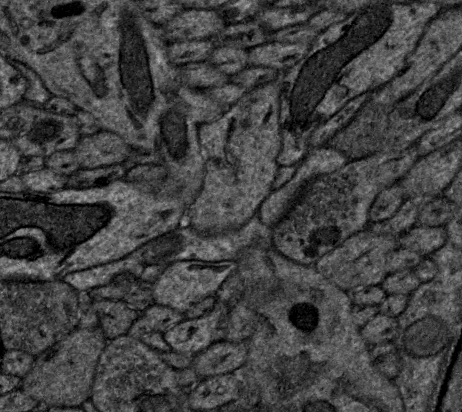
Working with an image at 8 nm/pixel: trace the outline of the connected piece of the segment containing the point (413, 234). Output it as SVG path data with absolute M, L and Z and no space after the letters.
M415 225L398 236L399 248L411 250L426 257L442 247L446 237L443 226Z

